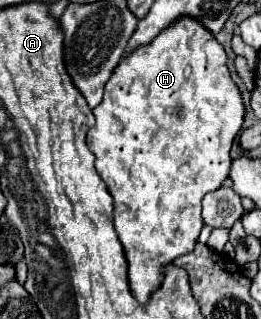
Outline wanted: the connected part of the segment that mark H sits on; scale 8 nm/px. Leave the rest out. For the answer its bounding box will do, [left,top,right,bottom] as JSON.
[87,16,245,302]

